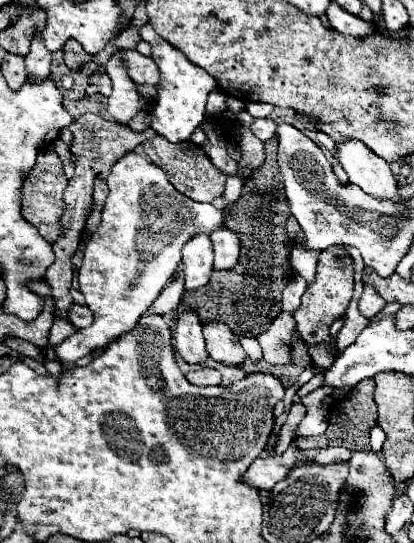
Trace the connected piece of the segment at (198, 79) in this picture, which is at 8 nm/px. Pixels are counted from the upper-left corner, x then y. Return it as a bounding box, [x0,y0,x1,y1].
[139,24,217,142]

